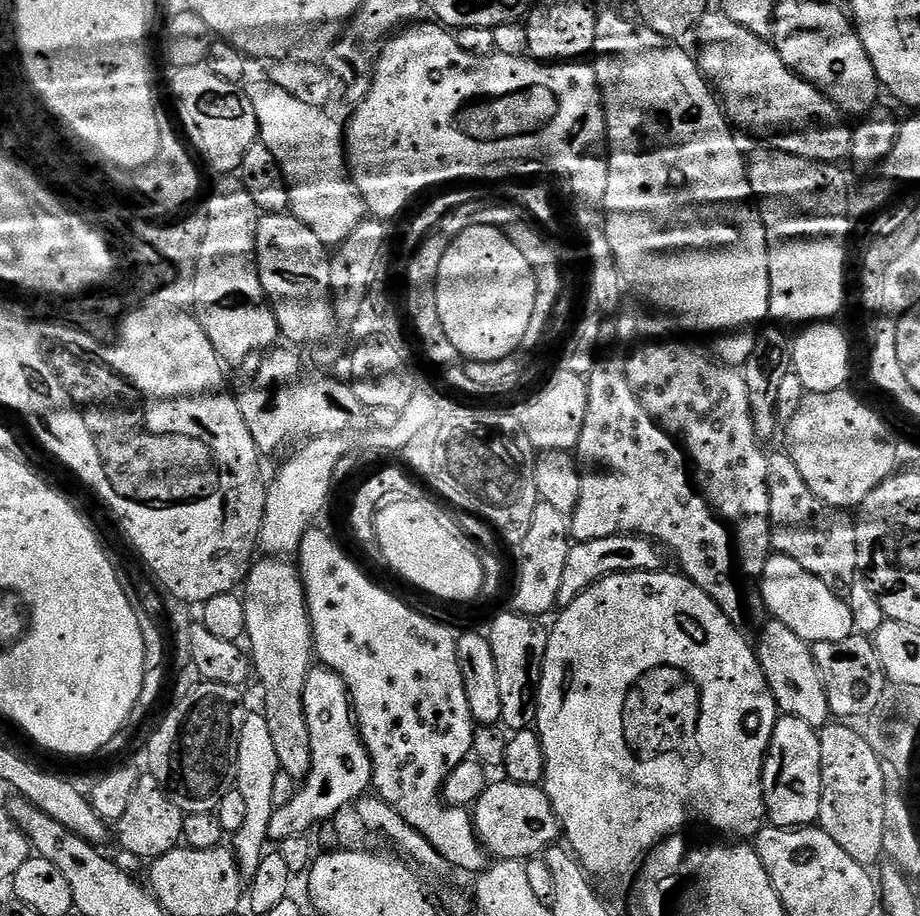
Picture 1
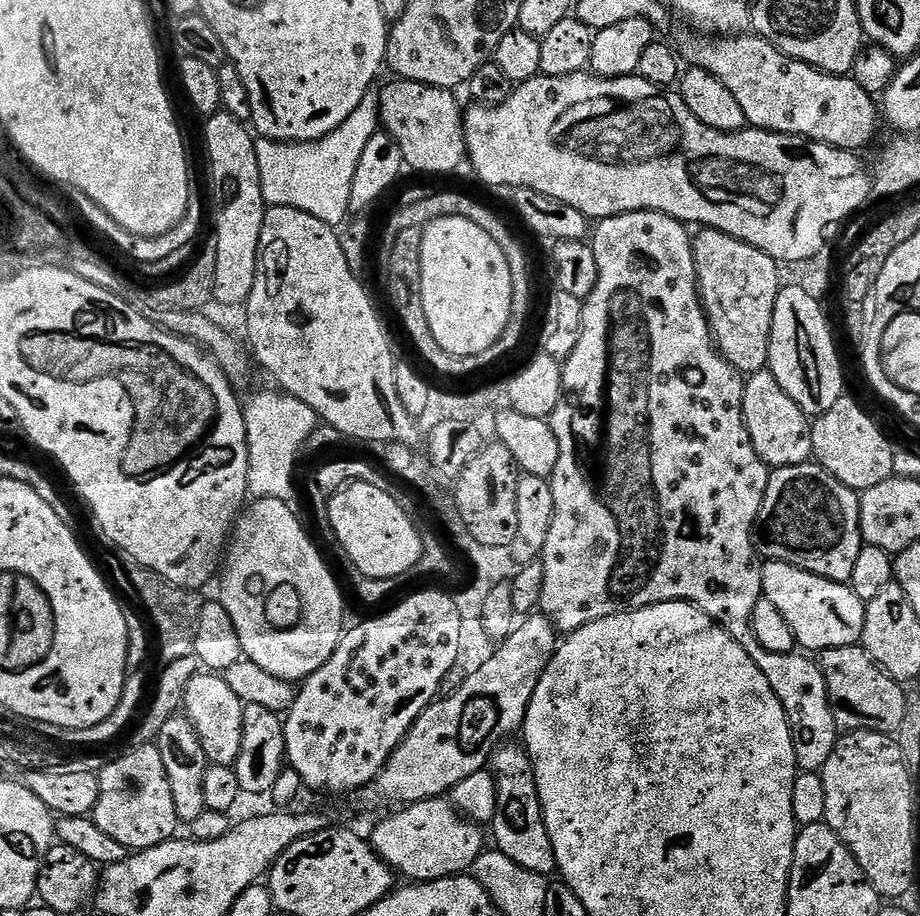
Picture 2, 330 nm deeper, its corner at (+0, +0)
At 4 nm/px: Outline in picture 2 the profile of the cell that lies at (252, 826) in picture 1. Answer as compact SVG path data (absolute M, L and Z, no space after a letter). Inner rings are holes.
M199 674L189 683L182 708L188 720L194 726L194 730L198 730L198 738L202 742L202 750L206 750L206 758L209 765L217 764L227 768L235 765L238 752L242 750L244 705L238 698L238 694L234 694L234 690L230 690L230 686L226 686L223 675Z

